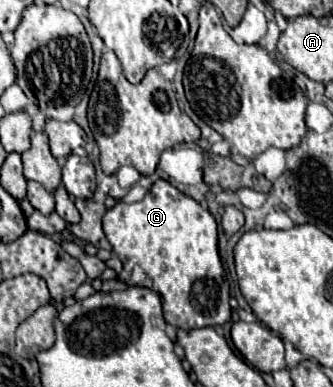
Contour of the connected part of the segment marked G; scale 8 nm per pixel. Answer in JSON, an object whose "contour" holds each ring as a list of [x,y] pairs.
{"contour":[[[155,181],[143,201],[113,205],[103,217],[103,231],[123,263],[119,279],[131,283],[131,269],[139,265],[151,279],[151,289],[161,295],[167,323],[189,331],[223,325],[231,319],[229,285],[223,279],[217,251],[215,217],[169,181]]]}

